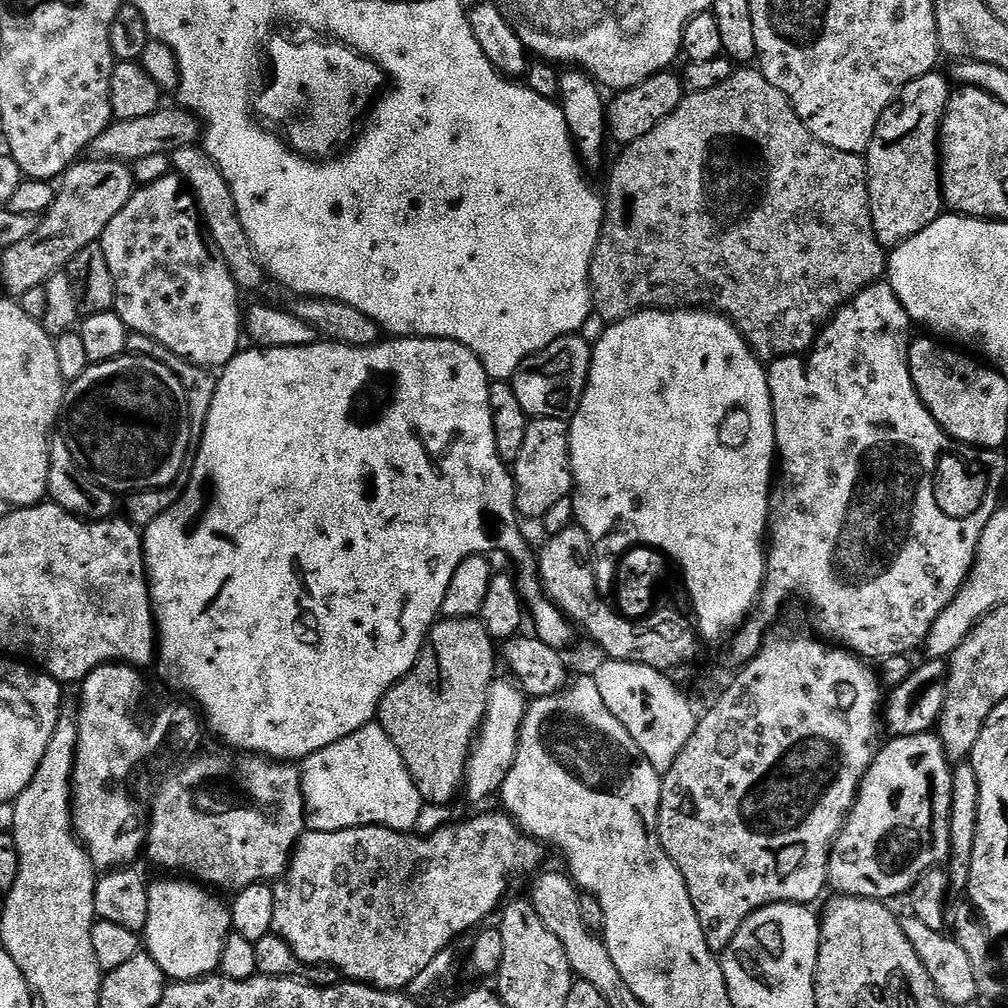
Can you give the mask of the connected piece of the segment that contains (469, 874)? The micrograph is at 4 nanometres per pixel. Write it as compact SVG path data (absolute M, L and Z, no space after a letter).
M503 810L484 812L481 816L472 816L469 820L462 821L461 824L448 824L445 828L430 833L429 836L416 835L412 832L390 830L377 824L337 832L305 831L304 835L300 837L299 843L296 844L296 851L292 853L288 871L274 884L276 893L274 894L273 933L285 940L290 946L290 950L294 950L294 954L298 954L298 958L305 966L329 964L331 968L340 969L349 981L358 984L371 984L373 988L381 988L387 992L408 990L415 985L418 974L422 974L422 970L426 970L426 966L430 966L430 962L434 962L434 958L438 958L438 954L442 954L449 947L448 943L455 936L460 936L463 932L470 931L471 928L479 929L481 927L479 924L492 911L495 913L505 903L506 897L509 895L509 893L507 894L508 879L515 872L521 872L522 875L531 877L541 867L541 865L539 866L540 859L543 858L545 852L540 841L533 840L531 836L526 835L517 826L515 820Z

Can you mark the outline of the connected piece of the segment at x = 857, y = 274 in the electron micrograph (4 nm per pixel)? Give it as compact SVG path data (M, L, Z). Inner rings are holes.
M744 66L733 71L732 76L726 78L722 86L714 86L714 90L688 92L678 110L658 122L646 138L638 138L638 142L627 145L621 152L624 153L617 158L608 176L604 225L588 275L595 315L600 315L604 322L625 320L636 312L649 310L711 310L728 317L761 361L771 362L784 356L807 353L816 343L821 328L836 315L837 310L854 299L863 288L885 279L888 256L874 234L865 157L846 150L834 150L834 146L826 146L826 142L814 138L802 118L798 118L786 94L782 94L782 90L778 90L778 86L769 82L755 67Z

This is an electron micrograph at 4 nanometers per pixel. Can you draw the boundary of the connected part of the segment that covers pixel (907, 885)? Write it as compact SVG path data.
M923 732L913 736L892 736L889 741L889 744L887 741L877 751L871 766L866 770L856 795L856 801L852 803L852 809L848 811L844 829L837 834L836 839L832 842L832 853L828 855L828 883L831 891L834 890L833 893L842 896L861 896L867 900L892 902L895 896L907 897L924 873L931 872L937 866L943 865L950 856L950 798L952 797L953 765L949 761L943 742L940 741L939 735L932 732Z

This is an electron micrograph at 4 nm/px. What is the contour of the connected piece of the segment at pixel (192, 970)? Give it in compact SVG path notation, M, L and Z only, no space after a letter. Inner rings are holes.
M164 878L153 883L148 890L150 898L150 914L146 918L146 926L142 933L146 951L158 962L169 981L203 980L219 969L222 950L232 935L232 910L227 903L219 900L215 891L201 886L188 878Z

